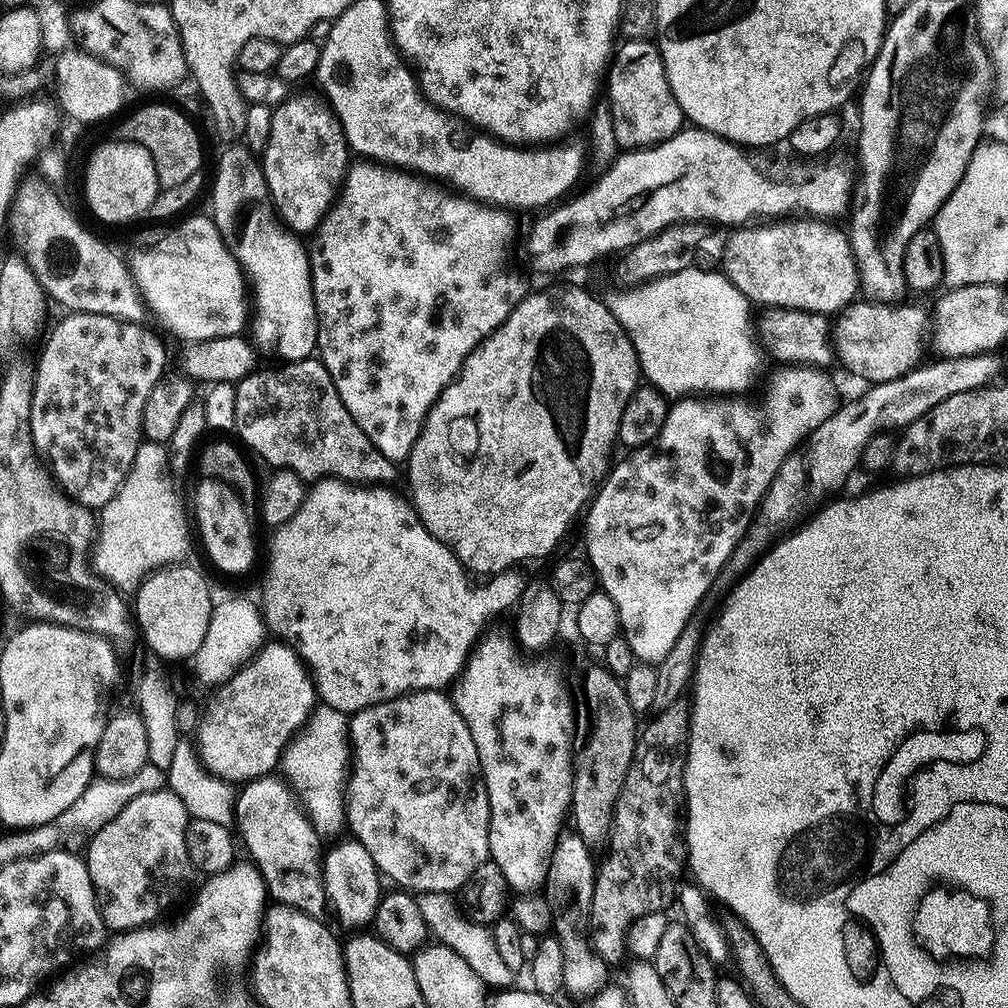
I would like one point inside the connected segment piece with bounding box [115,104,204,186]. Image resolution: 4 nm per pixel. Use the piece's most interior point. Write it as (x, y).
(171, 140)

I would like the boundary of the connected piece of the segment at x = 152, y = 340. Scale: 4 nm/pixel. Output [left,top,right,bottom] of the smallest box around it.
[30,312,165,510]

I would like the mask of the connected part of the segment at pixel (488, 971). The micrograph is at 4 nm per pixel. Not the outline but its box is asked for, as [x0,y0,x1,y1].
[418,892,514,990]

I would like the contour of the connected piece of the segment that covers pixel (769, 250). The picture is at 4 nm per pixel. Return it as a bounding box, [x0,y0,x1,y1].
[722,218,858,314]

